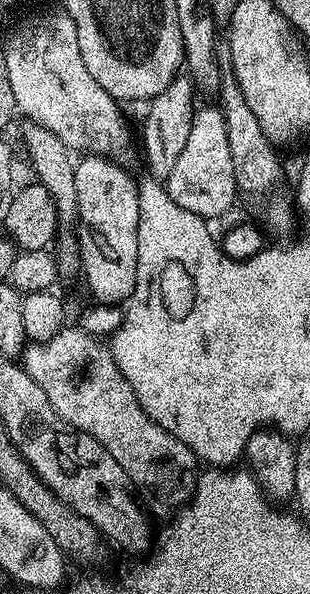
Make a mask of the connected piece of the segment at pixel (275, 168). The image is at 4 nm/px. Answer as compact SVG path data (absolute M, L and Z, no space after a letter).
M229 40L216 41L215 57L220 69L220 87L218 96L219 108L222 110L225 121L225 131L228 132L228 151L231 152L232 173L236 178L239 192L246 195L262 195L268 192L280 179L282 169L277 155L274 153L273 144L267 139L260 127L259 120L253 114L239 84L236 83L232 73L232 53Z

